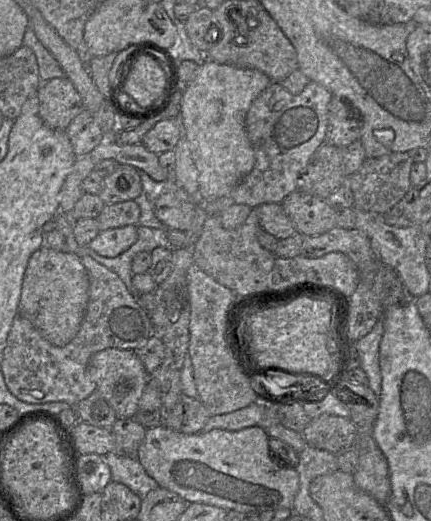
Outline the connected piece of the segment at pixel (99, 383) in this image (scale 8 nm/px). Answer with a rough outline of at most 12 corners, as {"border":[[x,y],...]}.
{"border":[[107,348],[88,377],[117,418],[134,418],[150,375],[135,350]]}

